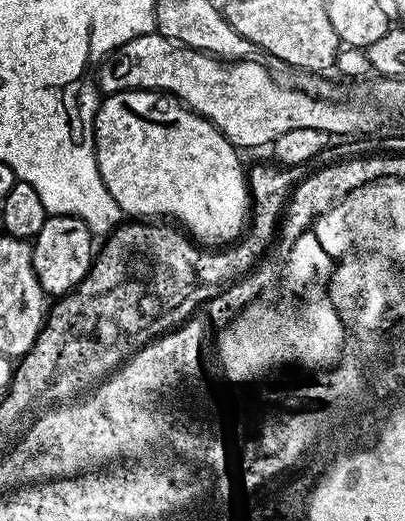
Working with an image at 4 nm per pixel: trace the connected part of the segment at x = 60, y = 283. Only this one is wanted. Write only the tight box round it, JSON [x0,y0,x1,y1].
[32,213,95,299]

